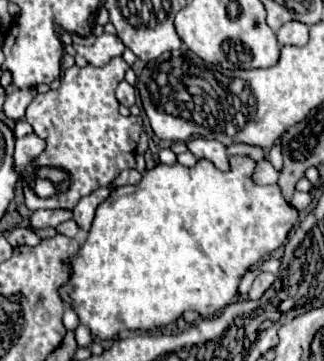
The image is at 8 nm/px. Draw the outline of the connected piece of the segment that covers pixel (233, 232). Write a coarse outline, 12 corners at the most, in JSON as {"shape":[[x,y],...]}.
{"shape":[[156,165],[98,207],[60,299],[98,339],[212,317],[298,211]]}

